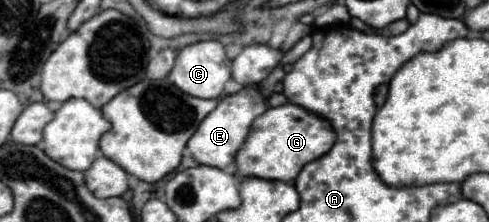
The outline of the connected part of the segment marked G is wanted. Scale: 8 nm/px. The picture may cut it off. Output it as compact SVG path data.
M285 103L281 107L269 107L263 115L255 119L255 125L251 125L251 133L243 143L243 149L239 149L239 153L235 155L237 173L241 177L259 177L267 181L293 183L299 171L307 163L327 155L333 143L335 143L335 131L325 119L319 119L317 115L293 103Z

